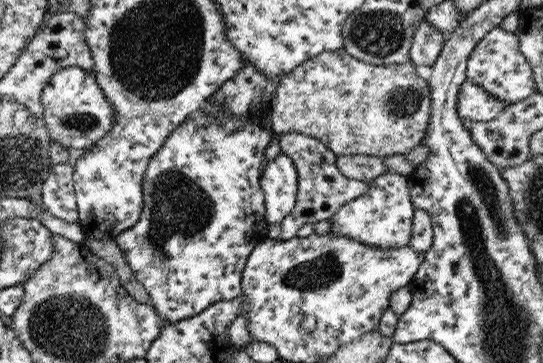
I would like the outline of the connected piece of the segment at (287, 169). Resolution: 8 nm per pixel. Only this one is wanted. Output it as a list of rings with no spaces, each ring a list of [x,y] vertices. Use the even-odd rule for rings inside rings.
[[[280,151],[263,168],[260,186],[264,194],[266,221],[269,224],[281,222],[296,204],[298,176],[293,159]]]

